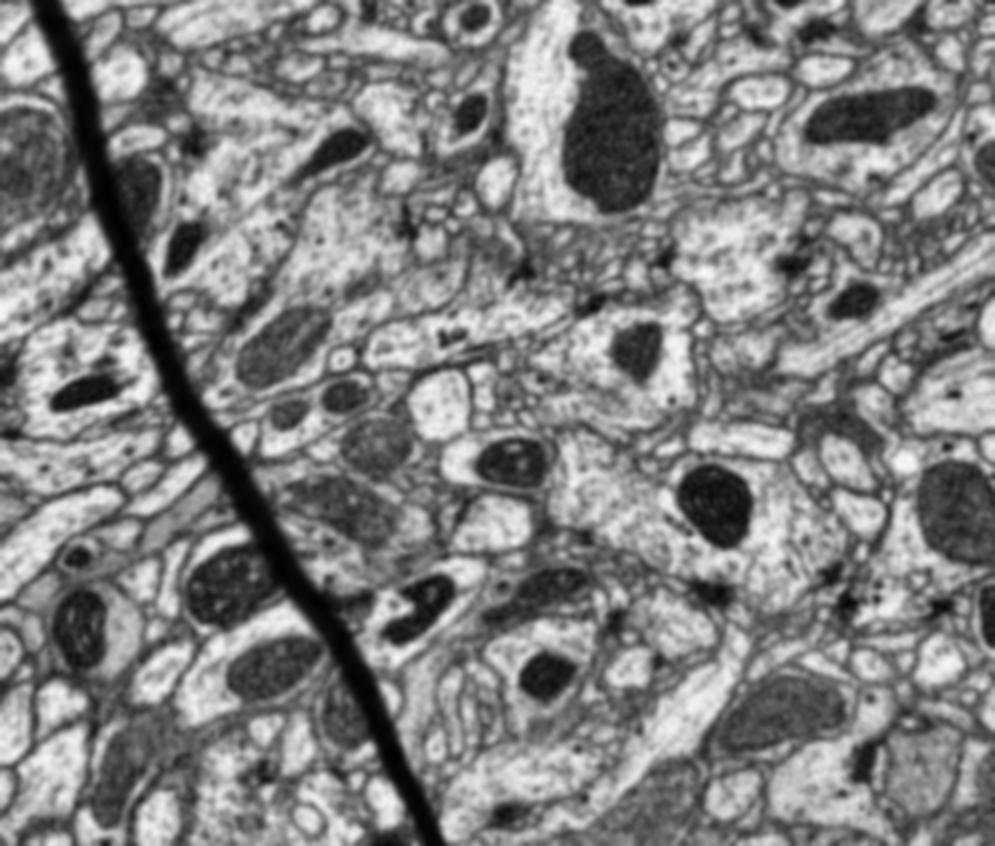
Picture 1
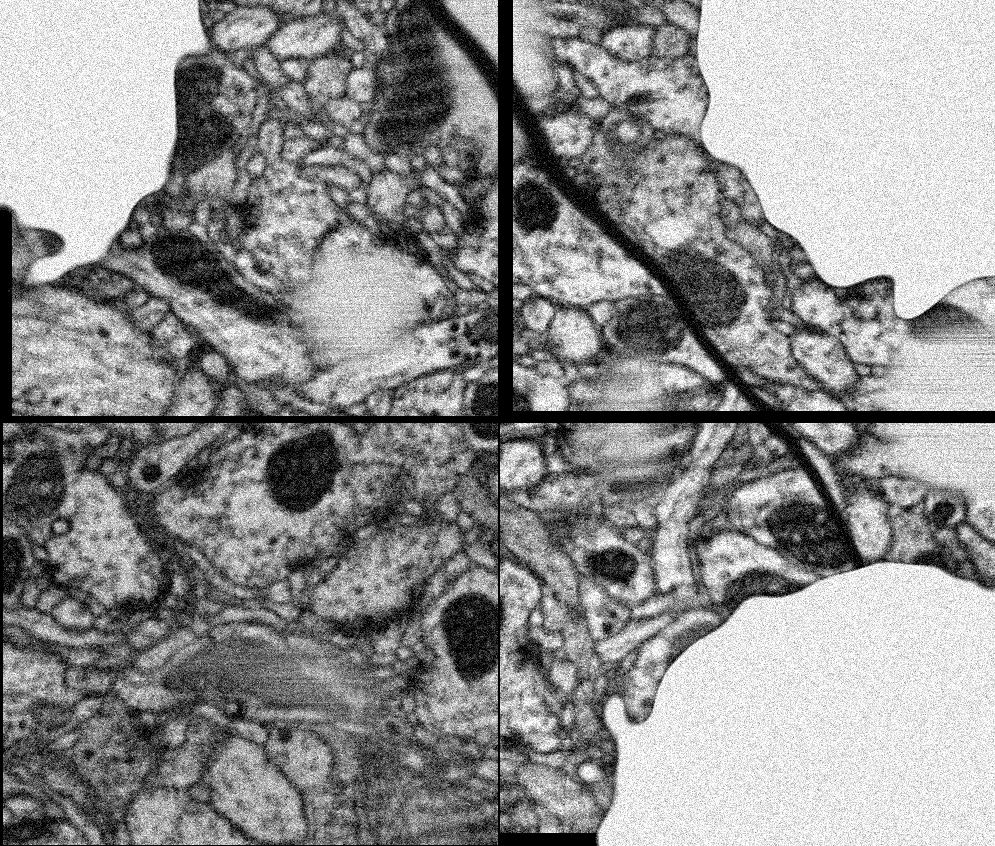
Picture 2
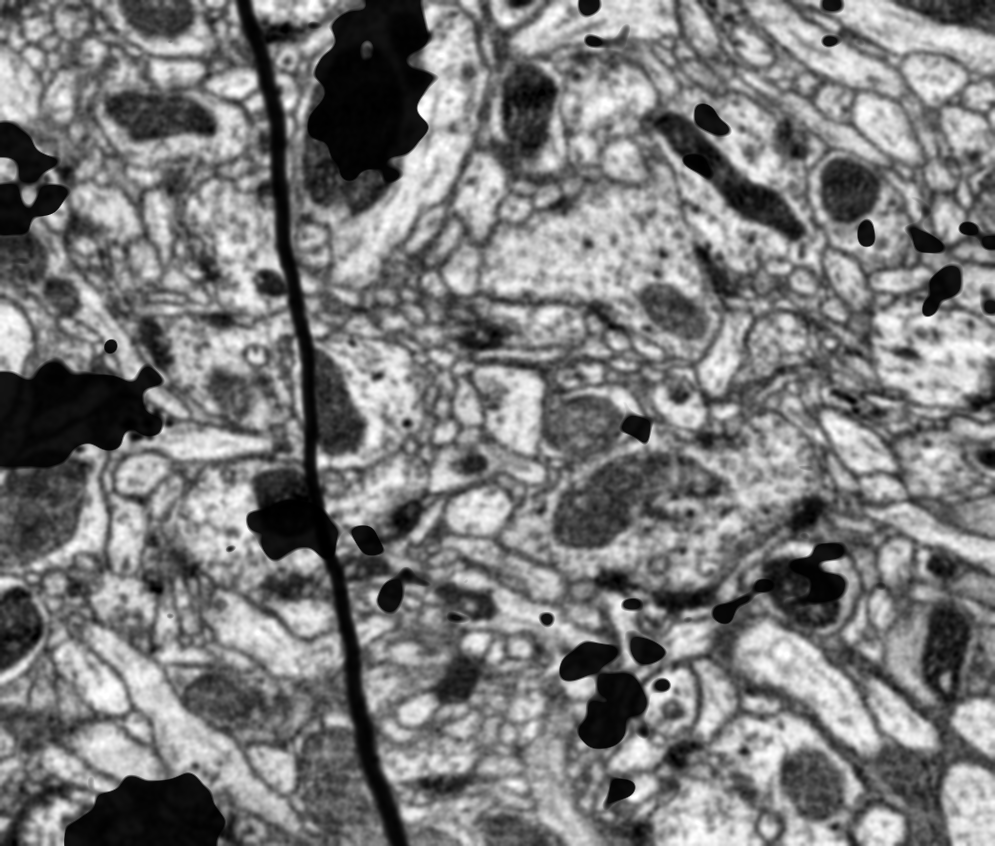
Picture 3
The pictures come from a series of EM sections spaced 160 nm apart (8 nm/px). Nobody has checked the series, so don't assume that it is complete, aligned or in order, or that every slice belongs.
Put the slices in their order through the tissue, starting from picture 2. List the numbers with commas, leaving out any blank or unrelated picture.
2, 1, 3

